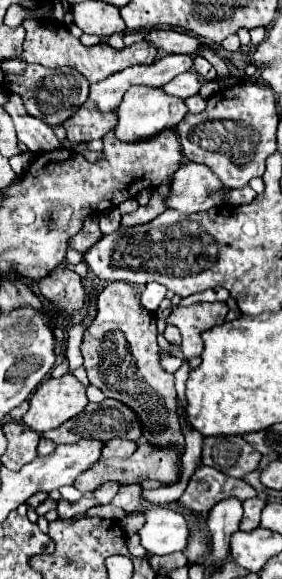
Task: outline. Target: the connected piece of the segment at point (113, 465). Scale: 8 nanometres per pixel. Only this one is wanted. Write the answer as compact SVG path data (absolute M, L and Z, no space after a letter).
M141 442L137 452L129 458L99 458L91 468L87 468L73 482L73 486L81 492L91 492L105 482L115 482L117 480L117 484L139 484L145 478L159 480L163 484L173 484L173 482L177 482L177 468L179 468L177 462L179 462L179 454L177 454L175 448L167 448L167 452L165 452L165 450L155 450L153 446L147 446L145 442Z

